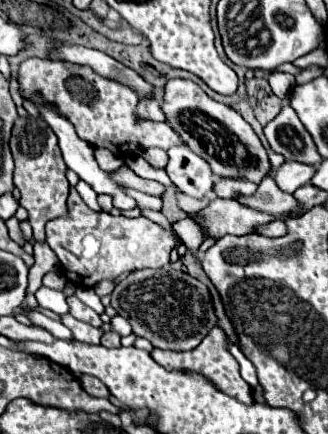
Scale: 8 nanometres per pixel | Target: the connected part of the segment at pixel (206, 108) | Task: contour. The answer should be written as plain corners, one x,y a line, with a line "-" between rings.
170,80
164,86
164,106
162,106
170,126
180,134
180,138
204,158
212,172
220,178
244,178
260,184
270,172
268,154
252,130
252,126
230,106
212,100
204,90
192,80

